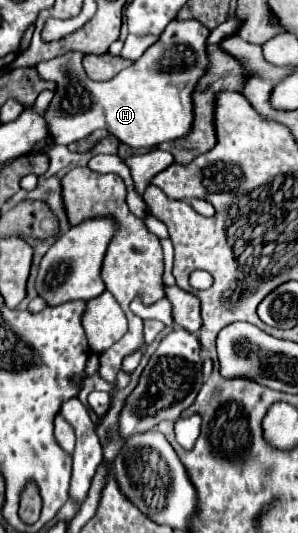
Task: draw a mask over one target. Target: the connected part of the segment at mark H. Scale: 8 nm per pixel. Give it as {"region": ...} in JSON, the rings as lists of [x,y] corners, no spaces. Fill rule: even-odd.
{"region":[[[174,20],[170,22],[170,26],[166,26],[160,38],[134,64],[124,68],[124,72],[114,76],[110,82],[92,82],[82,70],[80,54],[74,54],[74,52],[68,52],[48,62],[40,62],[38,68],[54,68],[48,72],[48,76],[52,76],[52,80],[58,84],[56,94],[44,114],[46,126],[50,126],[50,138],[54,138],[54,144],[67,146],[70,142],[78,142],[90,136],[94,130],[108,130],[120,142],[132,148],[152,148],[160,142],[186,136],[186,128],[192,124],[192,90],[198,78],[206,70],[204,66],[208,64],[206,36],[208,36],[208,28],[202,26],[198,20],[184,20],[184,22]]]}

